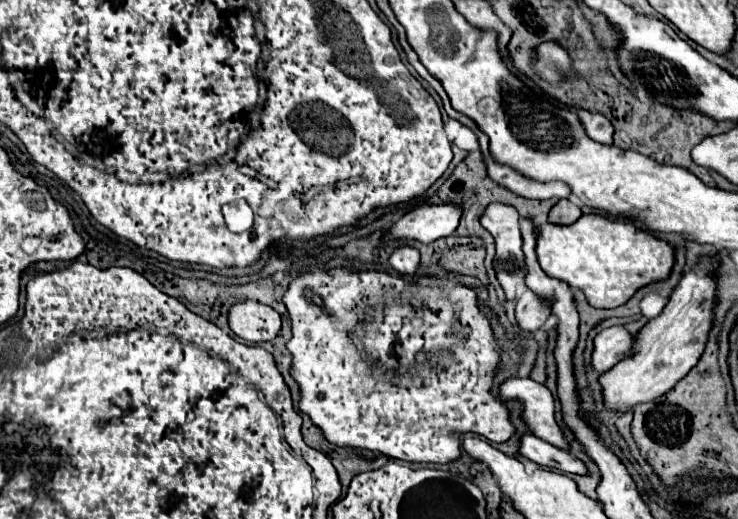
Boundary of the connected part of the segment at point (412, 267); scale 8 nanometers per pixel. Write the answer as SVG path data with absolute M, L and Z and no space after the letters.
M402 245L398 247L392 255L390 255L390 265L402 273L402 275L414 275L416 273L416 267L420 263L420 253L418 249L410 247L410 245Z

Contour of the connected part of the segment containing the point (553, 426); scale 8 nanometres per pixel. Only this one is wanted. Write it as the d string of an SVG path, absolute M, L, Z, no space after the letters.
M522 377L506 379L504 385L500 387L500 397L504 401L518 399L524 405L524 419L536 437L564 451L570 449L560 425L554 419L554 397L544 385L536 383L534 379Z

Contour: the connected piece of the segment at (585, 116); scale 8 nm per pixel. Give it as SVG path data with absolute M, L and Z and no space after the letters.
M576 111L580 115L580 121L584 123L586 127L586 133L598 141L598 143L612 143L612 135L614 135L614 127L612 123L602 115L602 113L596 113L596 111Z

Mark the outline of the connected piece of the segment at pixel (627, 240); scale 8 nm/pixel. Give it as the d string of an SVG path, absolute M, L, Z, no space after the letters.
M588 213L564 227L542 223L536 255L546 275L580 289L592 307L614 309L628 303L638 289L666 281L674 267L676 249L668 241L654 237L630 221Z

